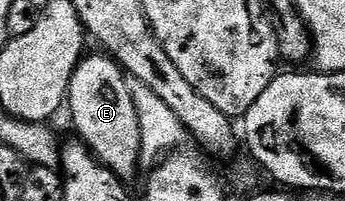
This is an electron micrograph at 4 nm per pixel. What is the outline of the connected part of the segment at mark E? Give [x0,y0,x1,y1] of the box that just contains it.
[66,54,142,182]

